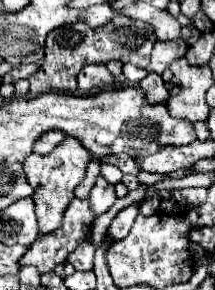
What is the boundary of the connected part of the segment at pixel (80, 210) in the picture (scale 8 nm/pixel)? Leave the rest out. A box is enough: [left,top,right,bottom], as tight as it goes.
[18,198,94,274]

